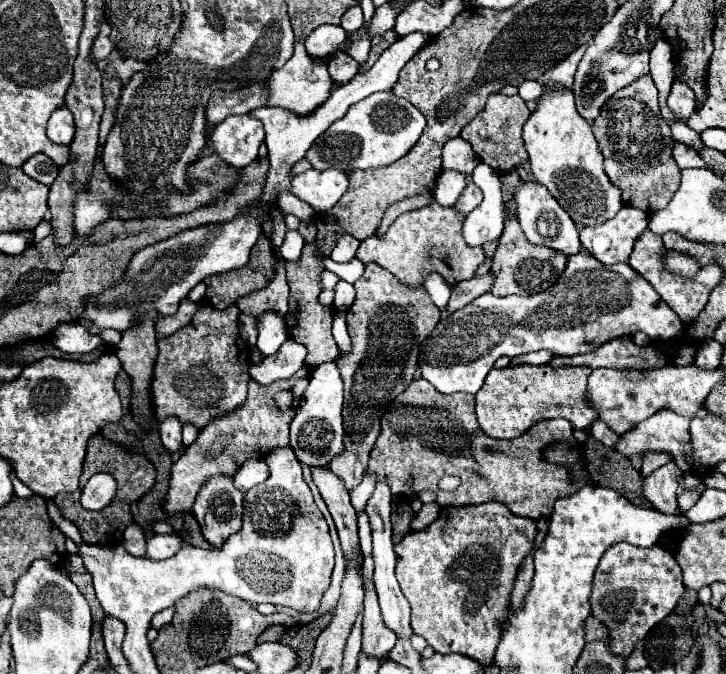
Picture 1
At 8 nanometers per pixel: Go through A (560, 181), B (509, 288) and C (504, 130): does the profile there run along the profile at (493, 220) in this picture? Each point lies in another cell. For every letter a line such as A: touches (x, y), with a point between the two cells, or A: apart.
A: apart
B: touches (503, 222)
C: touches (491, 166)

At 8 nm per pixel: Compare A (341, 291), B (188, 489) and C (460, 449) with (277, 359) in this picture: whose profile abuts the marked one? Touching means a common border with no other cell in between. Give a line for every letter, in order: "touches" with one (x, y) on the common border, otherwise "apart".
A: apart
B: touches (275, 379)
C: apart

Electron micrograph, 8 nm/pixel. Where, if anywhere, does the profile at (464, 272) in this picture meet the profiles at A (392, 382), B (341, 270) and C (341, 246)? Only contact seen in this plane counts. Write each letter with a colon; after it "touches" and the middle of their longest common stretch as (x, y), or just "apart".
A: touches (394, 275)
B: touches (361, 260)
C: touches (357, 248)

